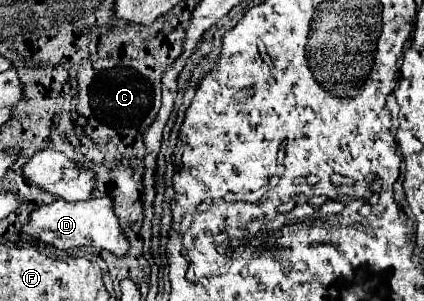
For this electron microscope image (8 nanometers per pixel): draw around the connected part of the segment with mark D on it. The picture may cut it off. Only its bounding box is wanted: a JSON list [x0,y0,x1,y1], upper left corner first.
[19,197,129,255]

